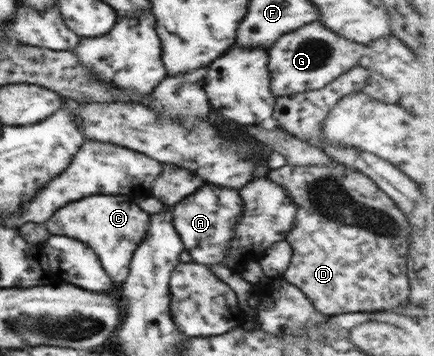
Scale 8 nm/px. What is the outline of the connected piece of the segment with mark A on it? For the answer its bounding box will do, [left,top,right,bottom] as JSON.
[170,184,243,266]

